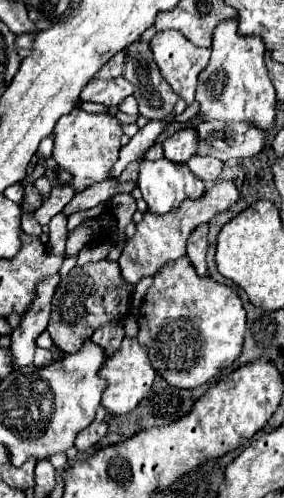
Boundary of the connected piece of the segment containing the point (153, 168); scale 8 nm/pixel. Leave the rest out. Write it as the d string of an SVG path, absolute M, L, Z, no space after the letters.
M144 159L138 167L136 183L148 203L148 209L154 213L168 213L184 199L202 197L206 189L204 181L186 169L186 163L172 163L168 159Z

